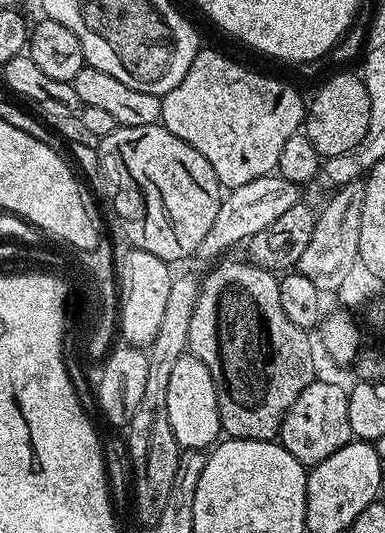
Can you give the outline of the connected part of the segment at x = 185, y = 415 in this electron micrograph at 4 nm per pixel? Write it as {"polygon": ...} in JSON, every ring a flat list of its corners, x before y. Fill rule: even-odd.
{"polygon":[[184,354,172,367,167,387,167,413,181,450,205,450,218,443,222,431,215,382,211,370,207,370,198,356]]}

